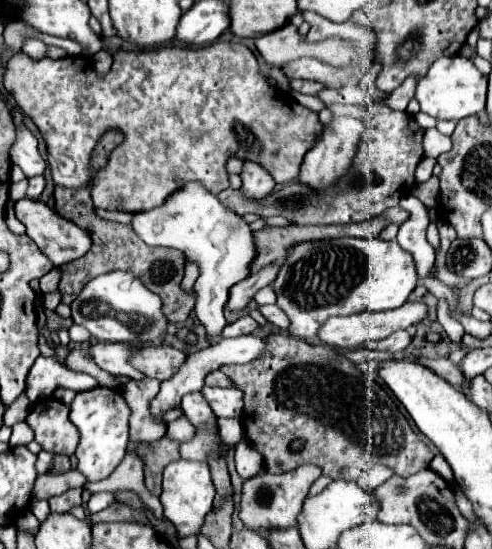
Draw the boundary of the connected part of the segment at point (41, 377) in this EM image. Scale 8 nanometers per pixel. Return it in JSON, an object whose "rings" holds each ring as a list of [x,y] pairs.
{"rings":[[[39,356],[27,378],[27,390],[25,390],[27,398],[31,402],[49,398],[59,386],[71,388],[75,392],[85,392],[99,386],[99,382],[88,374],[71,372],[65,364],[57,360],[57,356],[49,356],[49,358]]]}

